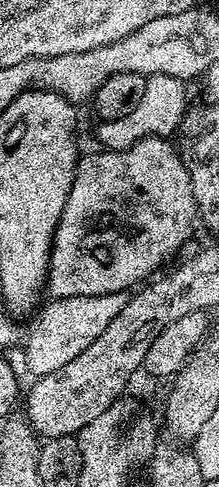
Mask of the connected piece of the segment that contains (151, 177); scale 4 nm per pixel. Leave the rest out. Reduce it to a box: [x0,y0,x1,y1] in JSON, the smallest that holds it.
[46,137,198,299]

